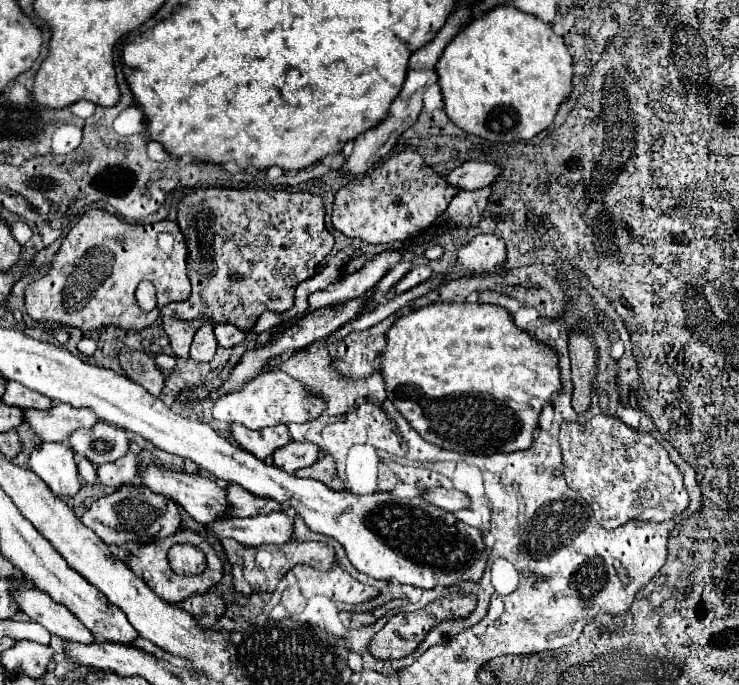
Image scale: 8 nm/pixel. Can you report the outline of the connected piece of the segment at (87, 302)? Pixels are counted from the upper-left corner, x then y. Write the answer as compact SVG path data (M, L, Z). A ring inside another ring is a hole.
M88 210L64 238L50 272L26 288L26 312L38 322L74 326L80 330L100 330L106 326L120 326L124 330L148 328L160 316L162 306L188 298L190 280L186 272L186 254L186 238L172 220L154 224L126 224L104 210ZM142 280L150 280L156 286L158 306L152 312L142 312L134 298L134 290Z

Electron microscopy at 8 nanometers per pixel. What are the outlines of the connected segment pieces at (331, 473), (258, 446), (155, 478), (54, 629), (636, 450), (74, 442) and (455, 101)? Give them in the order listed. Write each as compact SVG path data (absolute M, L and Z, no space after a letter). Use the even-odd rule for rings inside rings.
M324 454L312 468L298 470L296 476L300 476L300 478L316 478L316 480L324 482L326 486L334 488L334 490L342 490L344 488L344 482L336 474L336 462L328 454Z
M232 424L232 438L242 448L252 452L256 458L266 460L272 456L272 452L276 452L278 448L290 442L290 432L288 432L288 426L284 424L264 428L264 430L250 430L250 428L244 428L242 424Z
M150 464L142 470L142 484L148 486L150 490L154 490L156 494L164 494L164 496L176 500L200 524L212 524L212 520L220 520L222 518L220 512L224 512L224 508L228 508L226 488L218 486L212 478L202 476L202 474L174 472L174 470L164 470L164 468Z
M22 584L14 590L12 596L24 614L48 628L54 636L80 644L92 644L96 640L92 632L84 624L80 624L80 620L76 620L76 616L68 608L56 604L48 594L40 592L38 588L26 588Z
M596 414L584 422L562 422L558 442L568 486L590 504L598 524L608 530L630 520L664 522L690 504L678 466L650 432L634 430L614 416Z
M98 422L90 430L76 430L70 436L70 446L74 452L86 456L94 466L100 466L122 458L128 452L130 440L126 430Z
M512 4L496 6L484 16L472 20L444 50L438 64L438 84L442 88L448 118L468 134L486 138L488 142L516 142L530 140L546 130L560 108L560 104L572 92L574 66L572 56L552 26L526 14Z

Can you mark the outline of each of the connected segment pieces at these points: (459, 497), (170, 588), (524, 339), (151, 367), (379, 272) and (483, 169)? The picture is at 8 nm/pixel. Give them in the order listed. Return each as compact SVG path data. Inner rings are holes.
M432 488L432 490L426 490L424 498L444 510L450 510L450 512L458 512L458 510L464 510L464 508L470 508L470 498L464 494L464 492L458 492L458 490L446 490L446 488Z
M180 530L180 532L176 532L176 534L168 536L168 538L160 538L160 540L142 544L136 552L128 554L126 562L128 562L128 566L132 568L132 572L140 574L140 578L144 578L144 582L146 582L162 600L166 600L166 602L170 602L170 604L180 604L180 602L184 602L184 600L186 600L188 596L192 596L192 594L206 594L212 586L216 586L216 584L222 580L222 574L224 574L222 560L216 556L214 548L208 544L206 538L202 538L202 536L196 534L194 530ZM184 542L190 542L190 544L198 546L198 548L206 554L206 564L208 564L208 566L206 566L206 570L204 570L200 576L178 576L178 574L172 572L172 568L170 568L170 564L168 564L168 558L166 558L168 548L170 548L172 544L184 544Z
M442 302L396 318L386 332L380 374L386 382L388 400L426 442L478 456L530 448L540 410L560 392L556 352L522 332L502 306L492 304Z
M122 348L122 368L124 372L136 382L142 384L150 394L160 396L166 376L160 368L156 368L156 362L150 354L144 350L126 350Z
M386 250L382 254L376 254L354 274L348 274L342 280L330 284L328 288L314 292L308 298L310 310L318 310L324 306L336 306L336 304L348 302L350 298L360 298L368 294L370 290L376 288L376 284L384 278L384 274L400 260L400 256L402 256L402 250Z
M466 162L448 174L448 182L460 190L478 190L490 186L500 176L500 164L492 162Z

